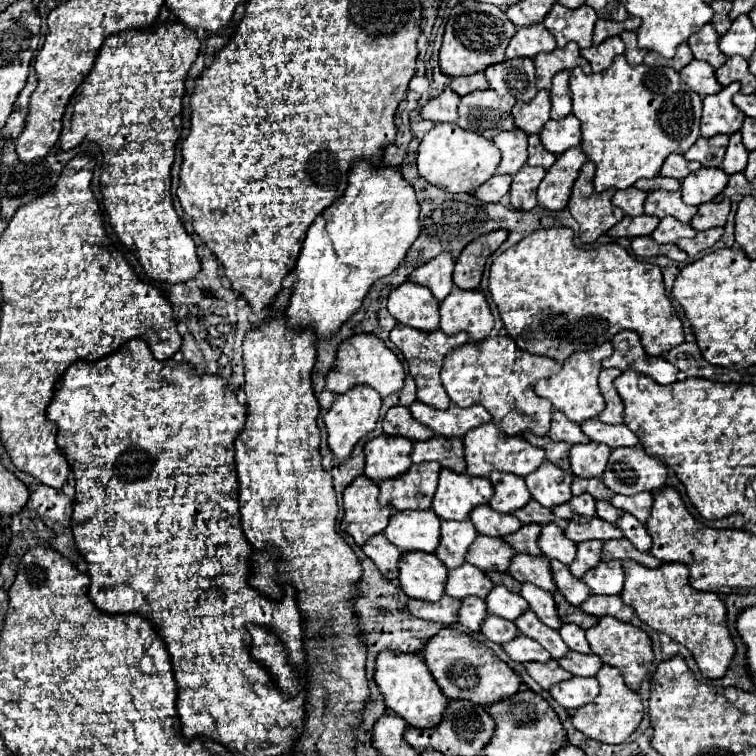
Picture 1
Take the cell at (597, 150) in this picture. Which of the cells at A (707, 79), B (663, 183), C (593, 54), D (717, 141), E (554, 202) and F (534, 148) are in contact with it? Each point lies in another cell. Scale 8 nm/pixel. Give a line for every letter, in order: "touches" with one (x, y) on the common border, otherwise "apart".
A: touches (688, 86)
B: touches (645, 178)
C: touches (609, 66)
D: touches (692, 145)
E: touches (583, 152)
F: apart

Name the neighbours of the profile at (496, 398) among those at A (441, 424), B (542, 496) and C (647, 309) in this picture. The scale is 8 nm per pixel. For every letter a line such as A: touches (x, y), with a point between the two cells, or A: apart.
A: touches (474, 405)
B: apart
C: touches (533, 353)

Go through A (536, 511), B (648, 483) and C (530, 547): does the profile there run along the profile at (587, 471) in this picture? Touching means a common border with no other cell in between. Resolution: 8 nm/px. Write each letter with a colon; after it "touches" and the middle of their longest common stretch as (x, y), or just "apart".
A: apart
B: touches (607, 463)
C: apart

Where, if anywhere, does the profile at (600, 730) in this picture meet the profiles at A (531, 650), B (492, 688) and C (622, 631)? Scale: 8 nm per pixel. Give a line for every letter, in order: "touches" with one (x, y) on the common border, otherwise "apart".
A: apart
B: apart
C: touches (622, 676)

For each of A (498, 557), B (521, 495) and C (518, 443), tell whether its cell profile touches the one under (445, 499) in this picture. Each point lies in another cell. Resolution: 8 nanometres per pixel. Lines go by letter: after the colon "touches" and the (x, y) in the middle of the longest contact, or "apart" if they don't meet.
A: apart
B: touches (492, 489)
C: touches (477, 476)

